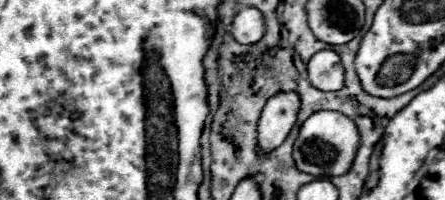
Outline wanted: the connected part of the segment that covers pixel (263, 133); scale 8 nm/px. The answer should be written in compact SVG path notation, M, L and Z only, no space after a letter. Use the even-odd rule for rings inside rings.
M277 92L271 96L259 118L259 152L271 152L281 146L297 122L301 98L297 92Z

